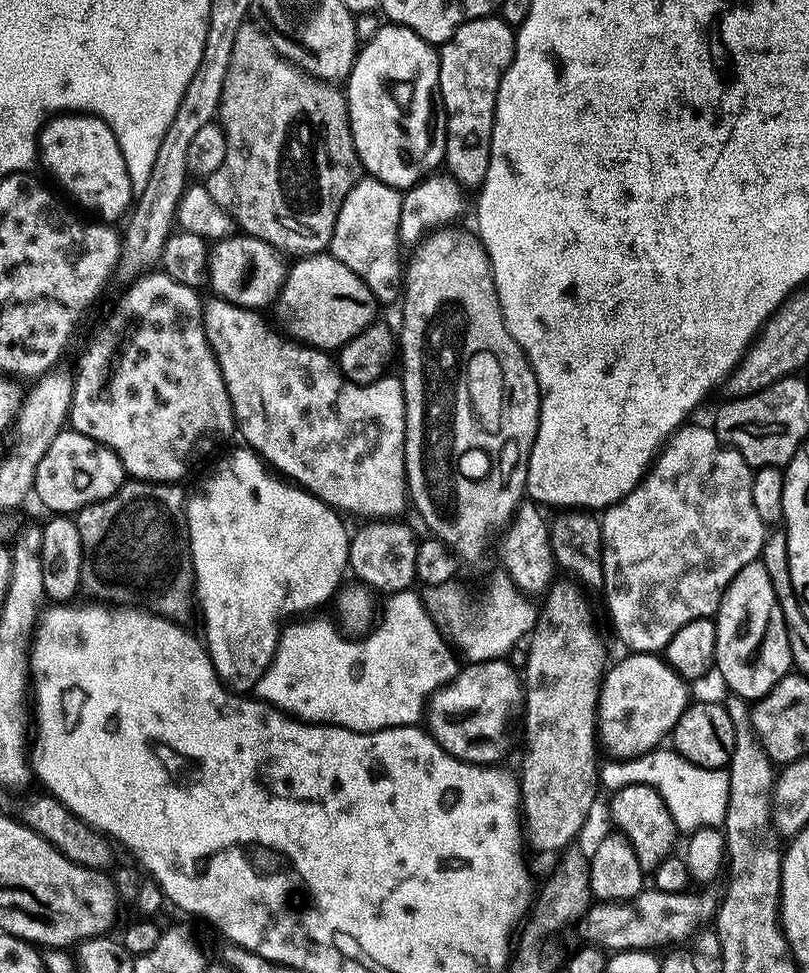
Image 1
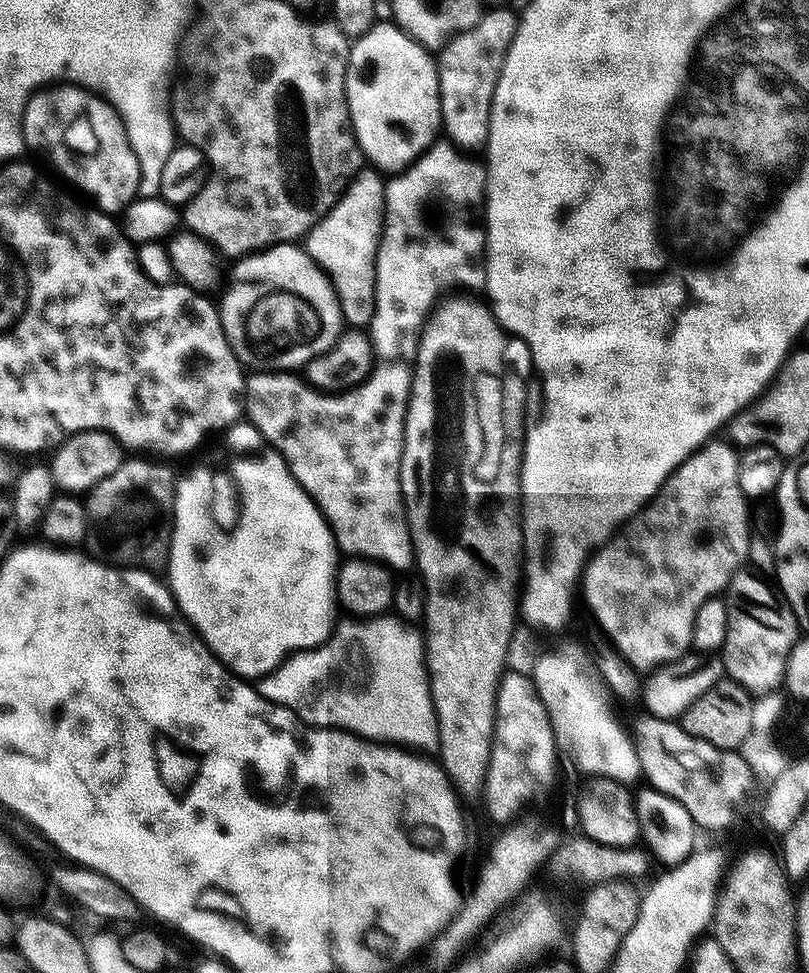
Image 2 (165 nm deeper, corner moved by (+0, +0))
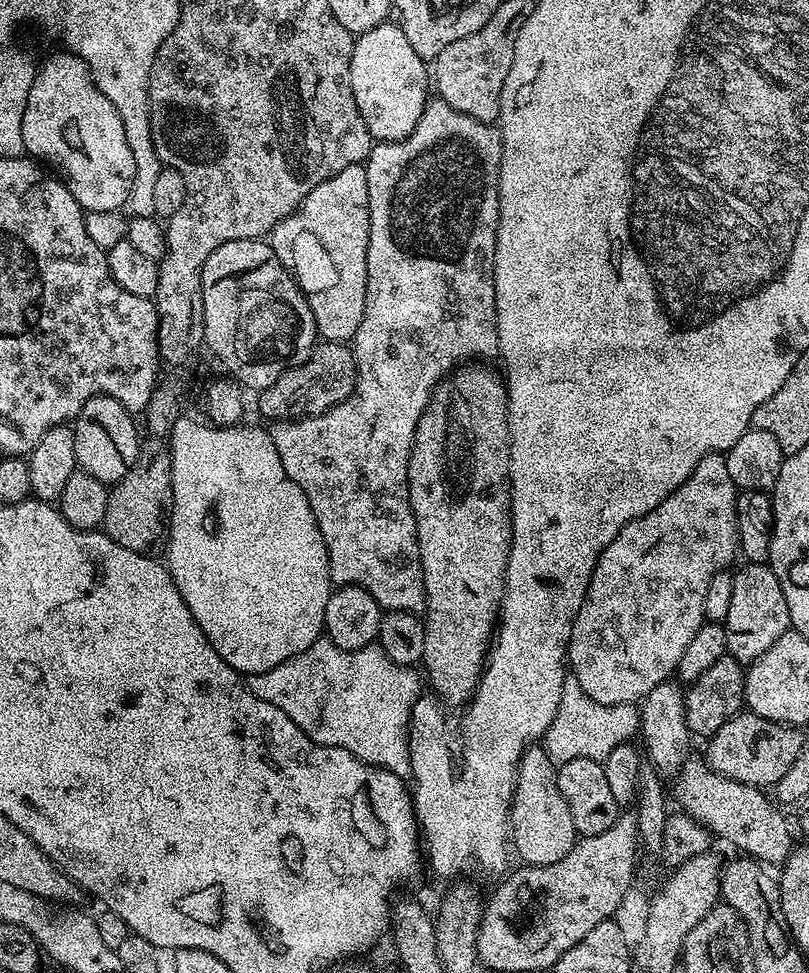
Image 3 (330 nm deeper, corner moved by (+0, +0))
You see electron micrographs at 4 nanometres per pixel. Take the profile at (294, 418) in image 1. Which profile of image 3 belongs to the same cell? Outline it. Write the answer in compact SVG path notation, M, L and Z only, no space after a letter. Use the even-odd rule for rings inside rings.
M439 98L429 99L424 113L414 130L401 140L385 140L372 145L372 153L366 161L368 205L370 206L370 242L366 262L366 310L360 323L359 339L364 339L364 356L358 360L358 383L355 392L328 412L317 416L305 416L299 420L276 422L271 425L272 441L282 458L282 466L289 478L304 492L306 502L316 519L318 530L328 551L328 573L336 586L356 585L364 588L390 612L425 611L424 571L420 565L420 547L416 537L416 519L408 501L408 459L416 437L416 427L428 408L428 399L437 384L465 362L488 362L499 357L500 339L496 329L496 287L494 286L494 258L496 257L496 231L500 221L500 134L492 124L483 124L458 110L454 110Z

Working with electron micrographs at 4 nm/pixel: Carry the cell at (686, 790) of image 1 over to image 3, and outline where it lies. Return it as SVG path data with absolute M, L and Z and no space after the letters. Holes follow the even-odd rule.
M567 675L563 682L562 698L559 699L558 713L544 737L544 748L557 763L574 758L590 758L601 762L622 743L629 741L640 726L640 712L635 705L604 704L594 702L576 676Z

